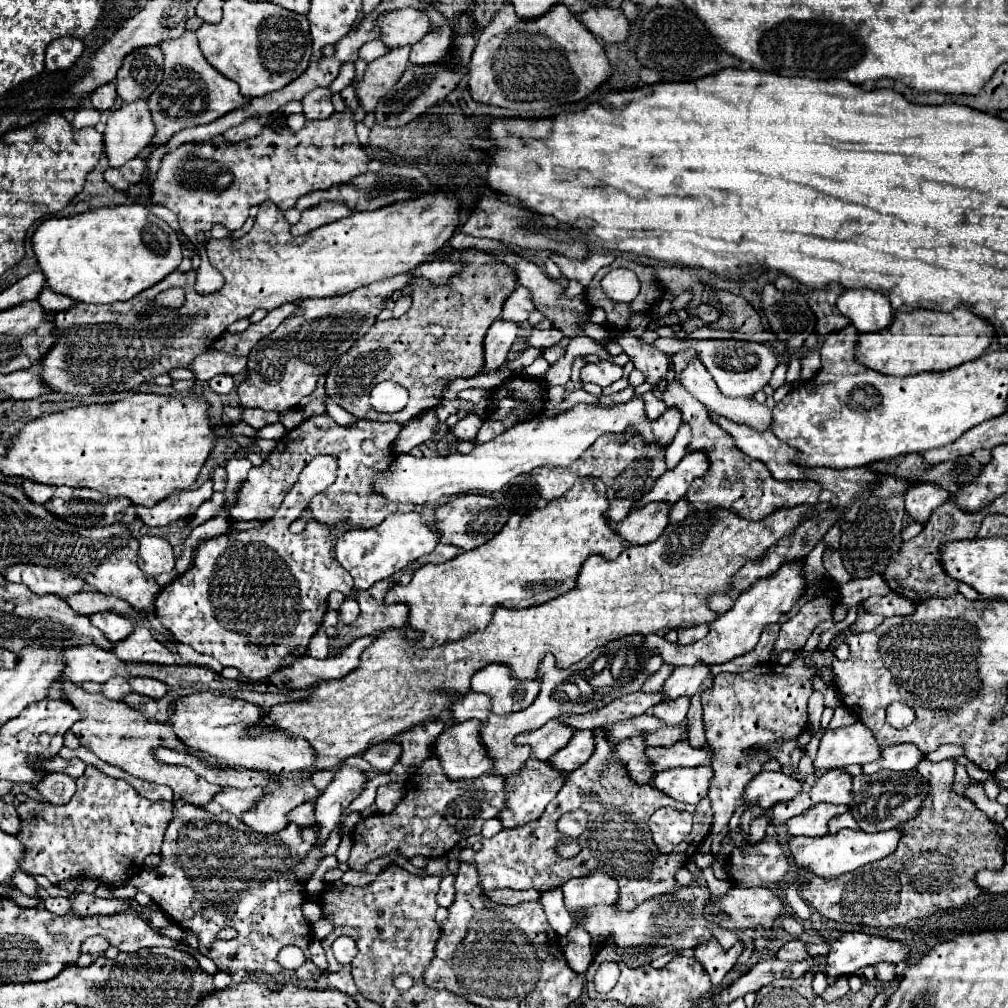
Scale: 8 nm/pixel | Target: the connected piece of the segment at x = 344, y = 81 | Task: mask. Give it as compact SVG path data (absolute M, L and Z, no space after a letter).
M345 63L345 65L341 67L337 79L331 83L331 91L333 91L333 93L343 91L347 85L351 85L353 77L355 77L355 65L353 65L353 63Z

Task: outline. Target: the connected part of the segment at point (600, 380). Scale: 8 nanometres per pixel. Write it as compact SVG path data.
M599 361L599 363L589 363L581 369L581 381L583 383L595 383L599 387L607 387L621 379L623 371L611 361Z

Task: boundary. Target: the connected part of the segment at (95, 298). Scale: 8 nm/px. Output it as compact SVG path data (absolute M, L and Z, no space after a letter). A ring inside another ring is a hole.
M137 203L101 207L63 219L47 219L33 235L33 251L37 255L41 271L47 277L49 287L55 289L57 293L63 293L83 303L127 301L137 293L153 287L161 279L165 279L181 265L183 259L181 243L175 231L163 219L153 217L149 209Z

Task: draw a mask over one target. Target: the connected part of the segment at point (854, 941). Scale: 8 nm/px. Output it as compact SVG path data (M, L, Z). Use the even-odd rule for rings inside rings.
M843 933L831 943L825 975L829 983L833 983L839 977L855 975L861 967L875 965L879 961L899 963L907 959L907 955L909 949L897 941L865 933Z

